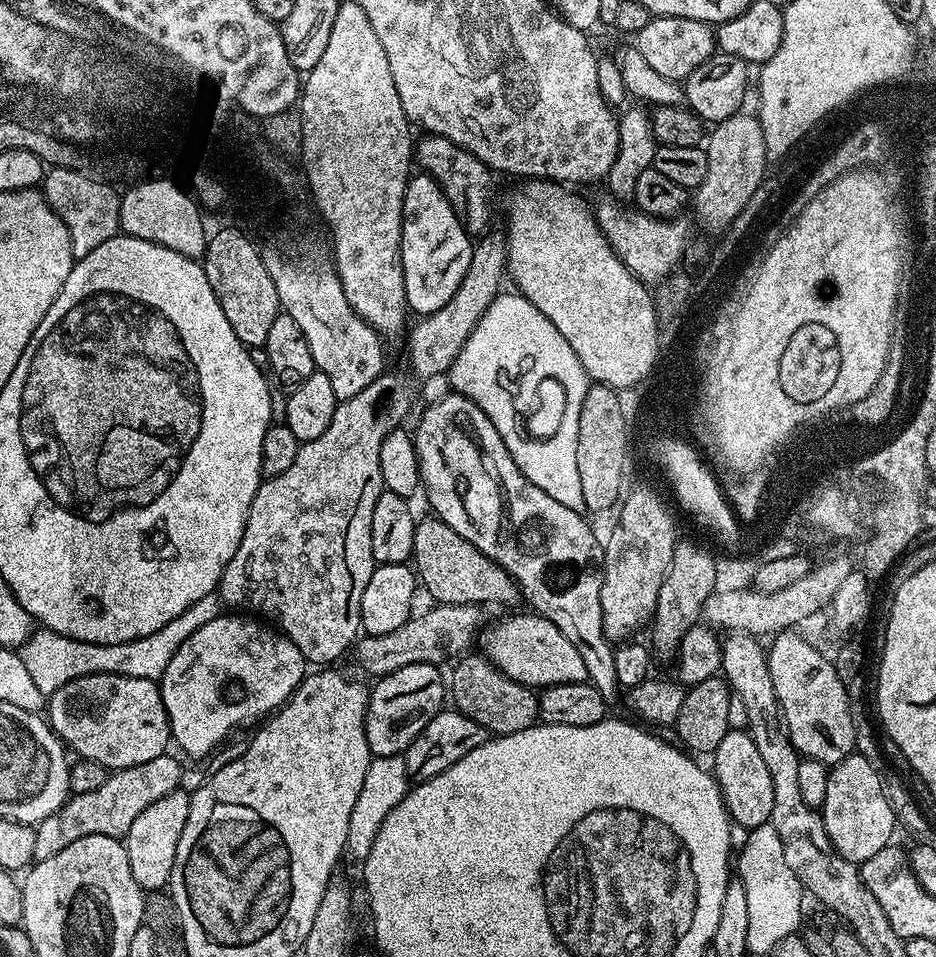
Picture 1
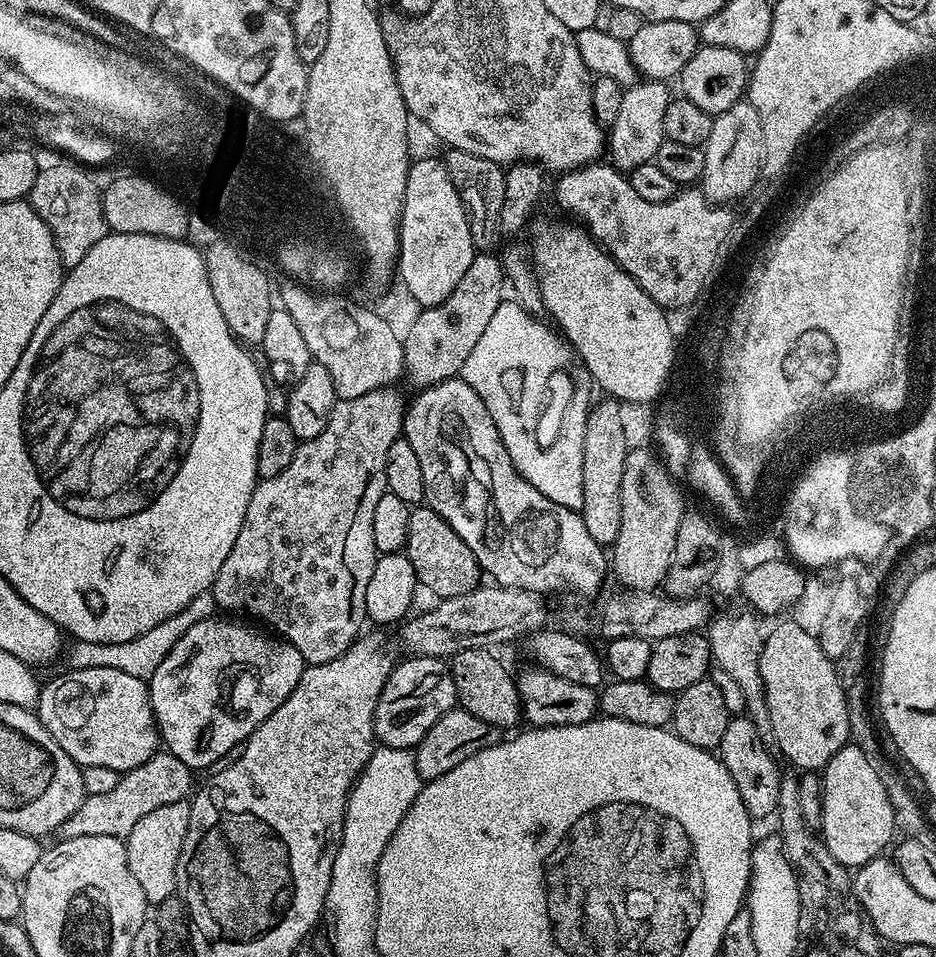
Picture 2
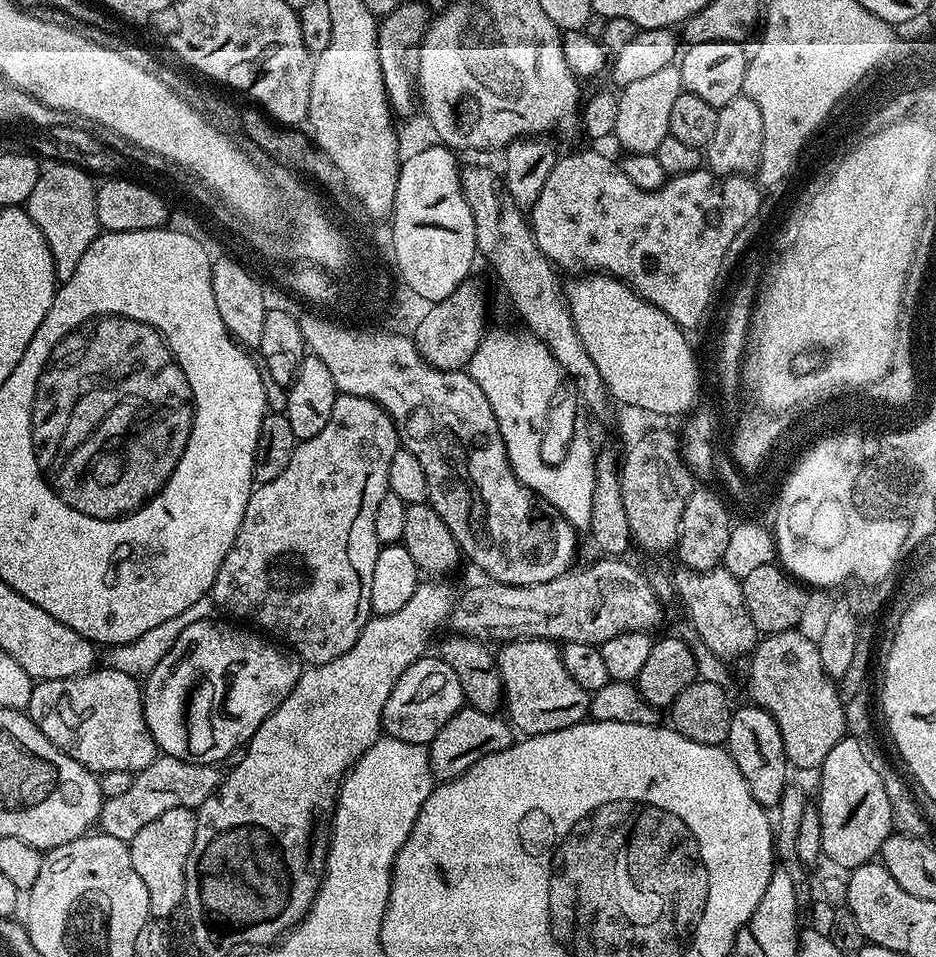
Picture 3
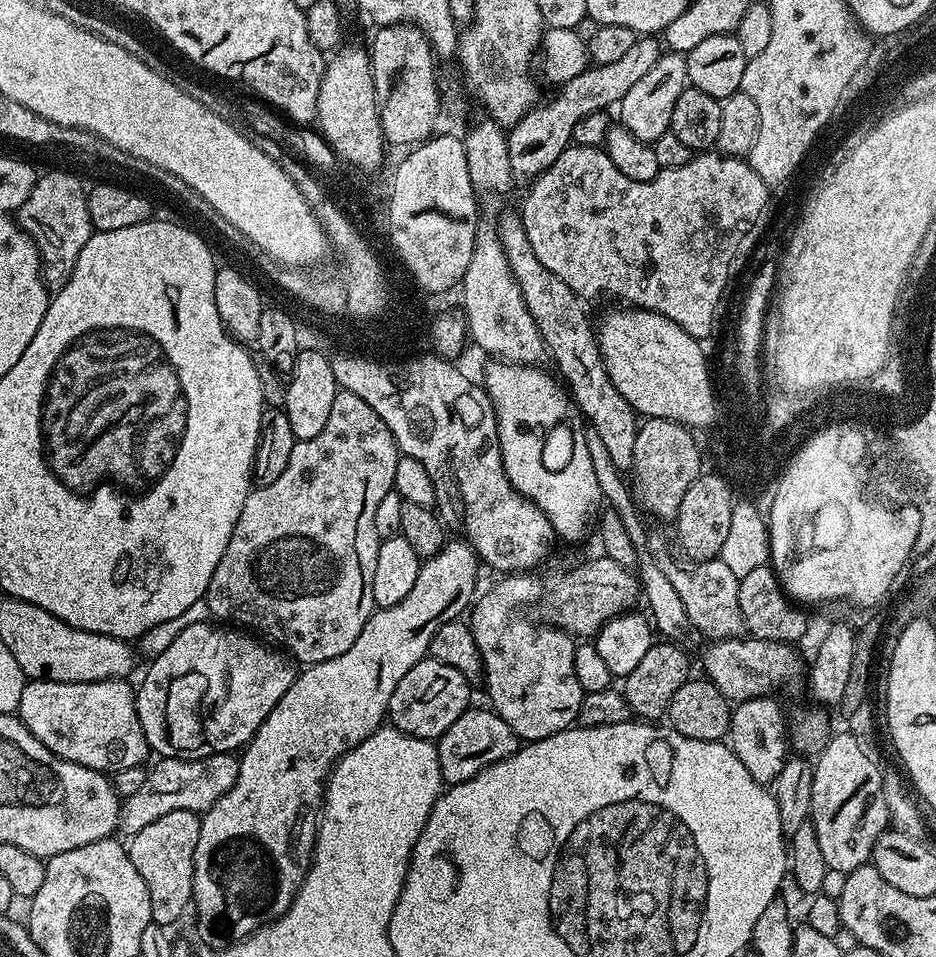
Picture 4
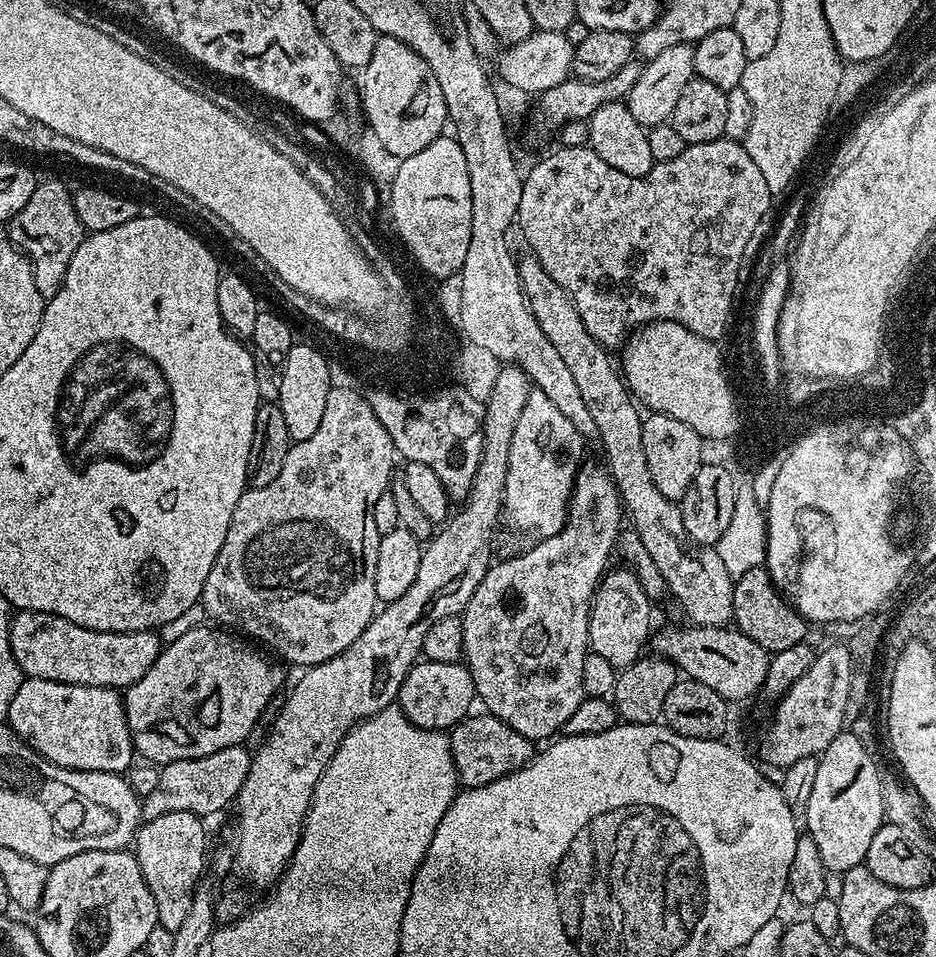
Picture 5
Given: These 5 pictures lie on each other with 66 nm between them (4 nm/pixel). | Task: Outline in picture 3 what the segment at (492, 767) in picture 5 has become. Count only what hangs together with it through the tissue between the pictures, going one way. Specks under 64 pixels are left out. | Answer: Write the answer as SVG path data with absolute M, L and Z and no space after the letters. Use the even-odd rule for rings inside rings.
M467 706L460 708L458 714L454 714L454 718L450 718L450 722L446 722L446 726L442 726L431 744L427 745L433 777L440 782L458 778L466 770L470 770L474 762L506 750L512 743L514 729L503 715Z

